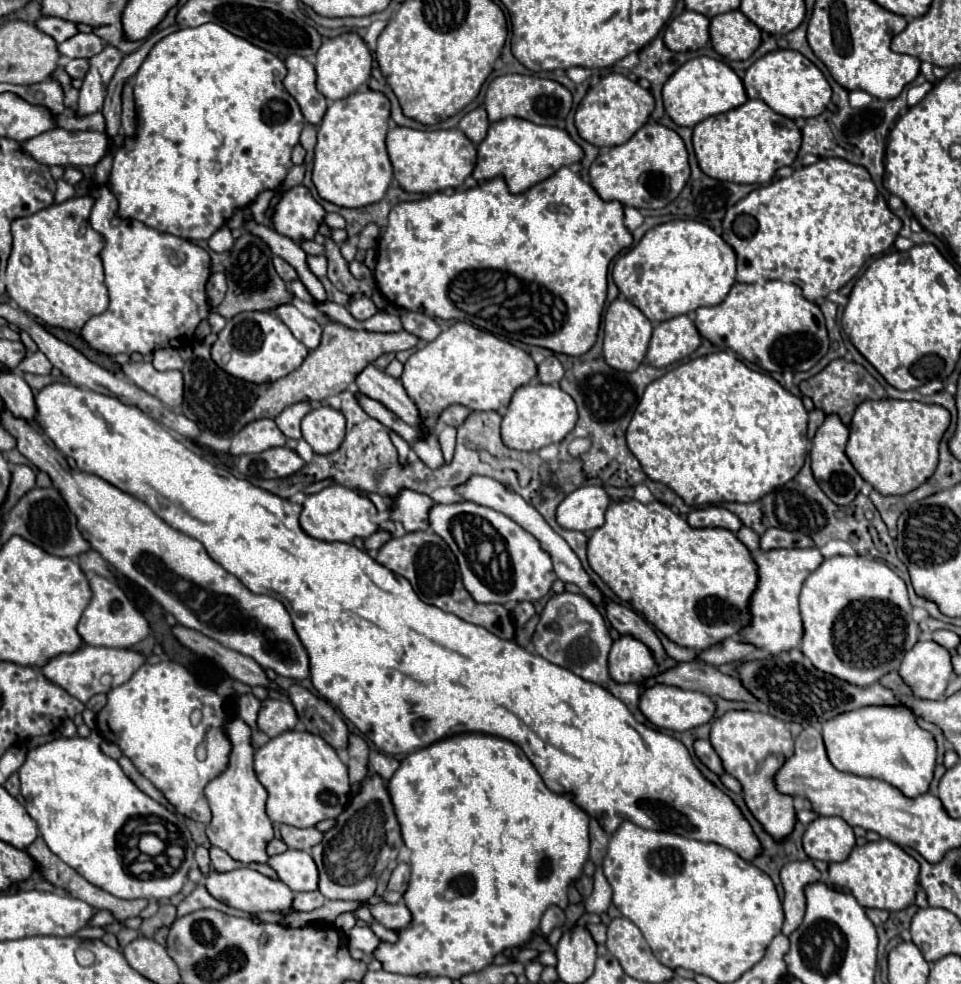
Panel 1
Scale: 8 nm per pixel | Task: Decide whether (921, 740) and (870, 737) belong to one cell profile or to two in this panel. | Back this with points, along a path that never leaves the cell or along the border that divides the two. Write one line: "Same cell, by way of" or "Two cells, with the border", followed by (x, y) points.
Same cell, by way of (872, 744)

